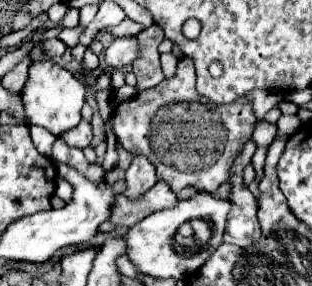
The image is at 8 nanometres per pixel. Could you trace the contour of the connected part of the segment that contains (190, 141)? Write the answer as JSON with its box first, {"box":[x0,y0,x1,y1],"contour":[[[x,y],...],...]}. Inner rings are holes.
{"box":[113,58,257,194],"contour":[[[183,58],[177,66],[177,72],[171,80],[163,80],[155,88],[139,92],[125,104],[119,104],[113,116],[113,130],[117,134],[119,144],[131,154],[145,154],[157,168],[157,178],[167,182],[175,194],[187,186],[195,186],[199,190],[217,190],[225,180],[231,164],[241,154],[243,146],[251,138],[251,132],[257,124],[257,116],[253,112],[251,98],[241,96],[229,108],[213,108],[209,112],[209,104],[201,100],[195,92],[195,68],[191,58]]]}

